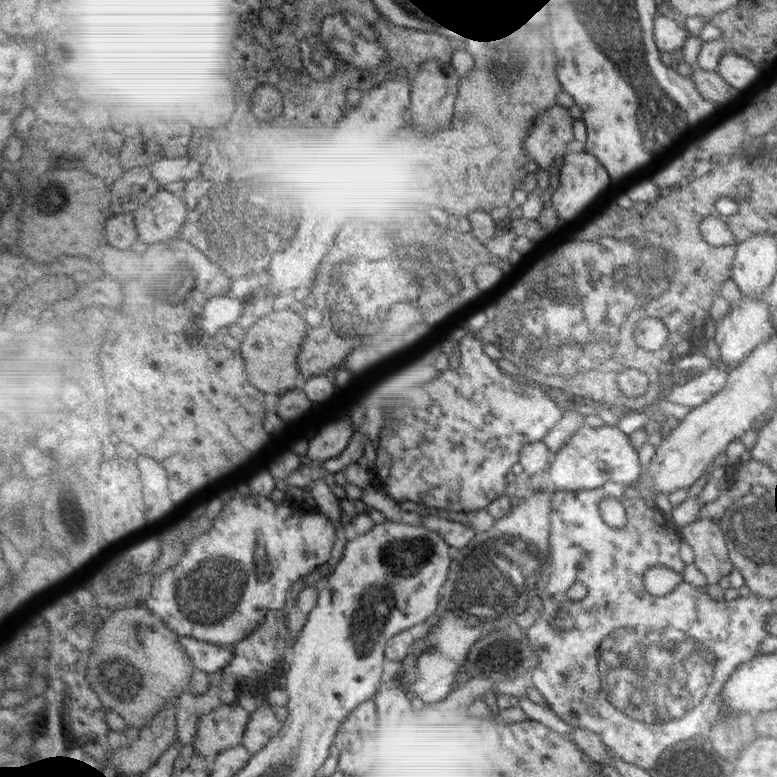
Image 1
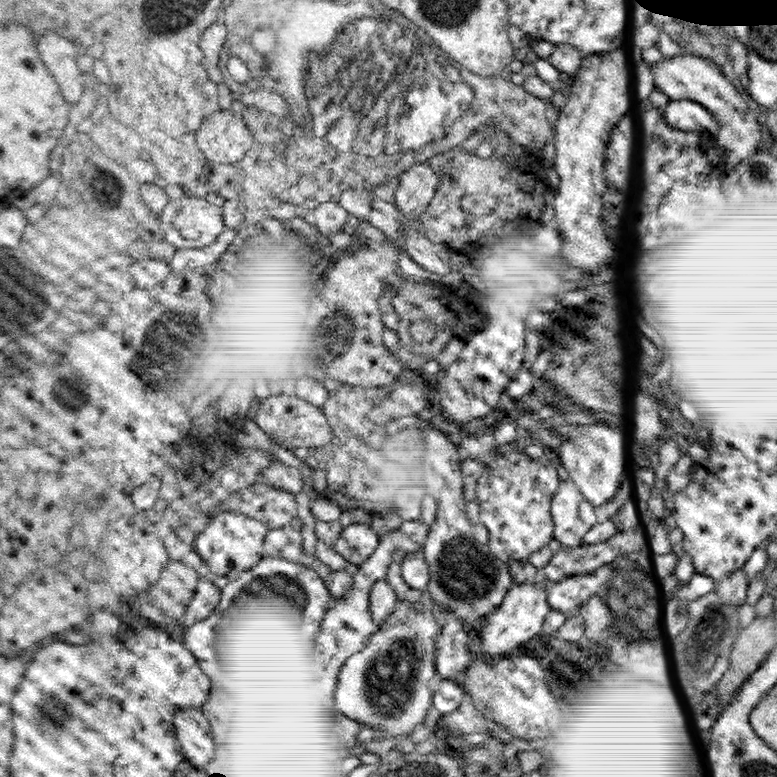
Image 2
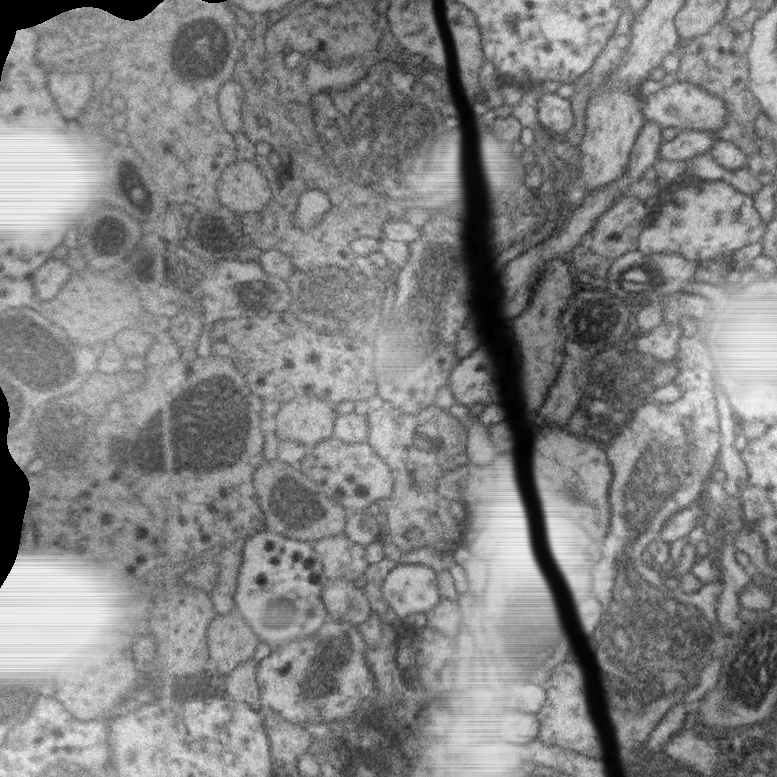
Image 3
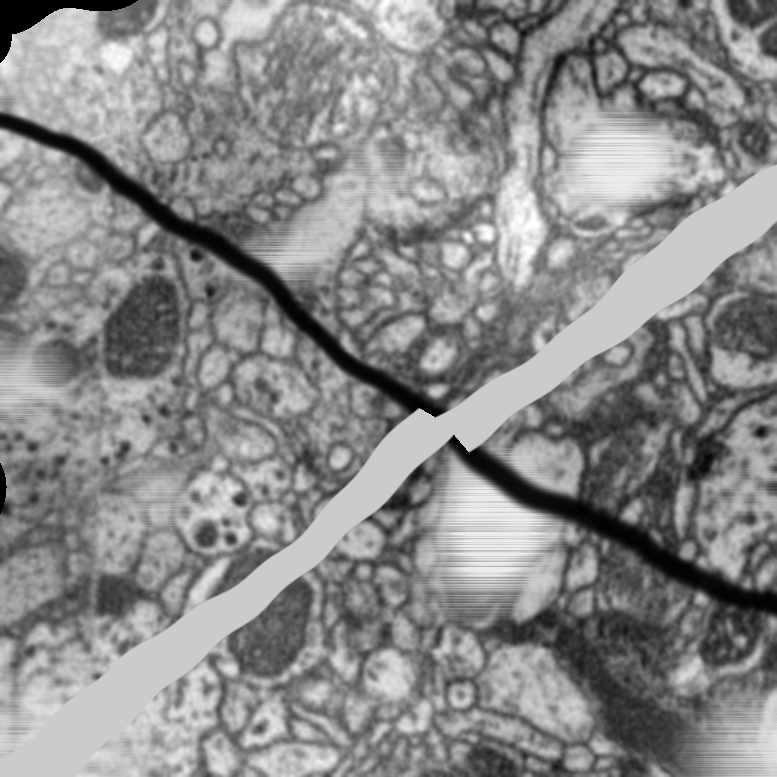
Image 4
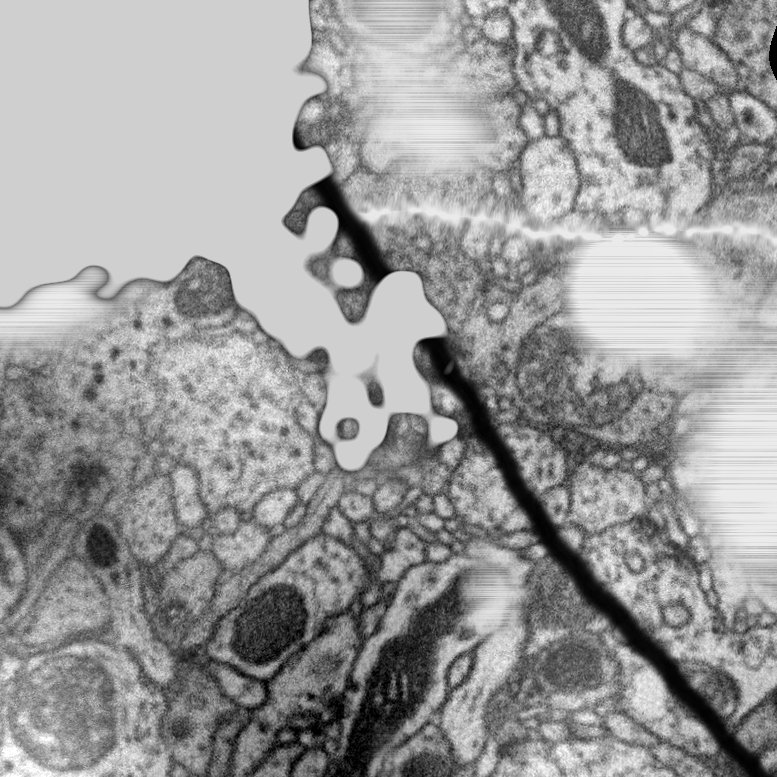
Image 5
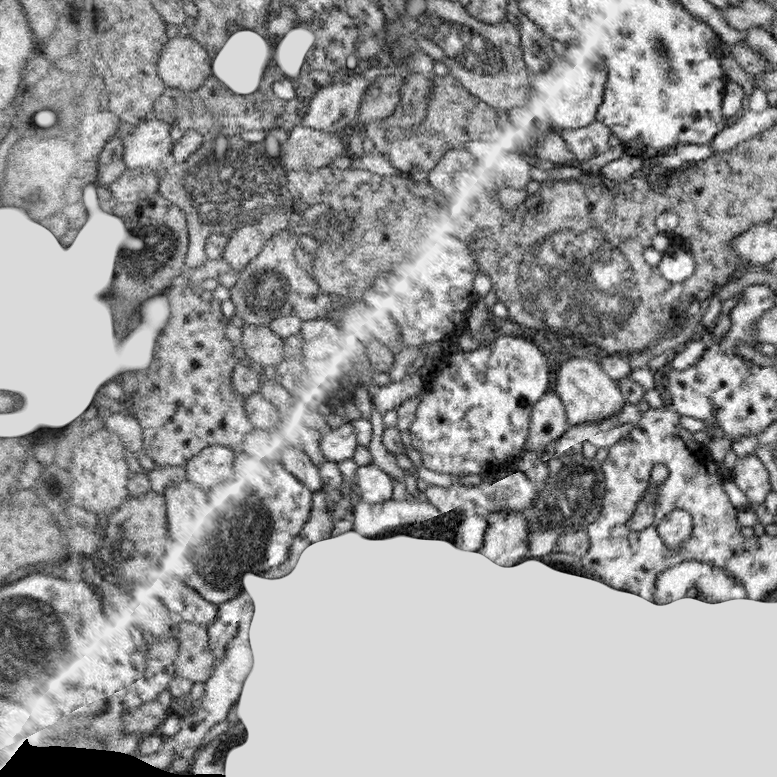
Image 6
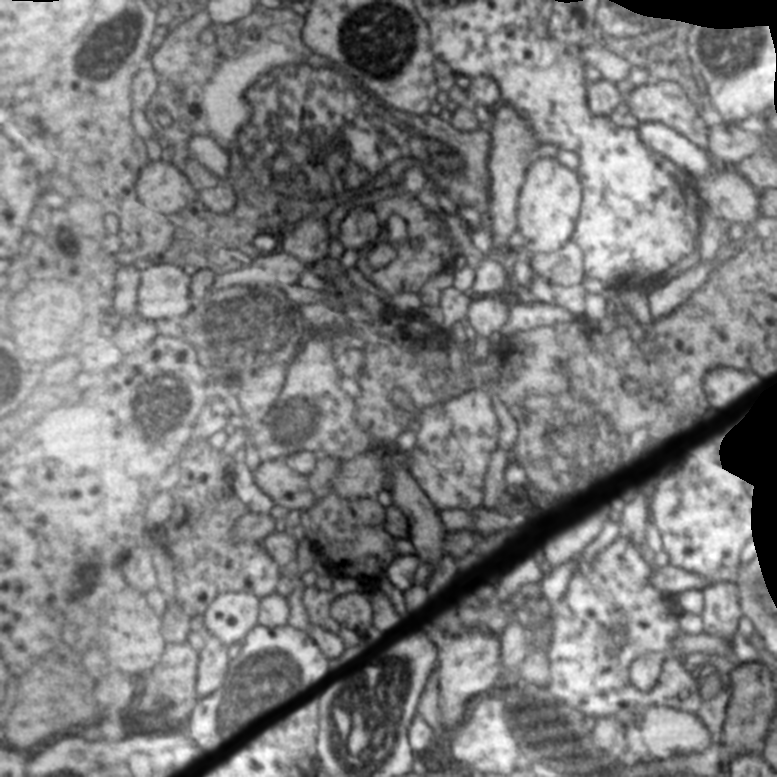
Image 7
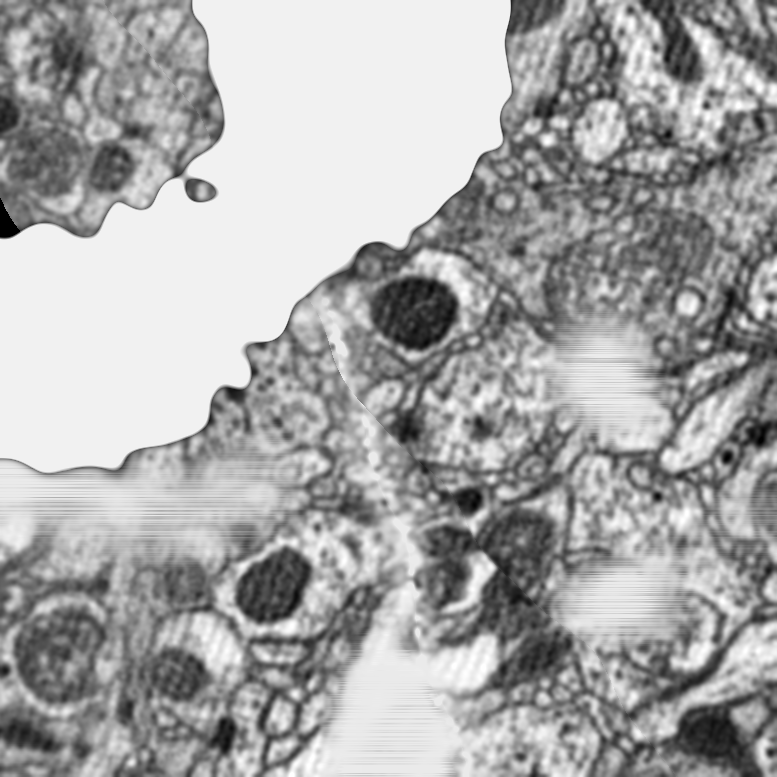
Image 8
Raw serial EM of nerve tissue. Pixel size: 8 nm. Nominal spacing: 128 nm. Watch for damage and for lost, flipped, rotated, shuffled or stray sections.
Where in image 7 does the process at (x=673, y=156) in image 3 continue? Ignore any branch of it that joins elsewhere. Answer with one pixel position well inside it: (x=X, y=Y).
(x=661, y=139)

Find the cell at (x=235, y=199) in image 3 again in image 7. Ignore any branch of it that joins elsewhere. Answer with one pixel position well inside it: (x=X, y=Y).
(x=163, y=187)

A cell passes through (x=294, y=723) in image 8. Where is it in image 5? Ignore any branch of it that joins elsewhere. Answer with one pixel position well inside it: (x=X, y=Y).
(x=277, y=772)

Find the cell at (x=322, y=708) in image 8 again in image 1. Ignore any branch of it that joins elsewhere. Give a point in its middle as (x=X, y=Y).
(x=265, y=727)

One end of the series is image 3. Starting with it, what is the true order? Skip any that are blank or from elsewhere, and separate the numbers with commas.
3, 4, 2, 7, 6, 5, 1, 8

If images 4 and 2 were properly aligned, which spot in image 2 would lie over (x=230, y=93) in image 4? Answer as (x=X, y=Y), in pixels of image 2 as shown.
(x=289, y=100)

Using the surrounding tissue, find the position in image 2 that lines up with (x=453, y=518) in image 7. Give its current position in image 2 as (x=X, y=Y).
(x=465, y=439)

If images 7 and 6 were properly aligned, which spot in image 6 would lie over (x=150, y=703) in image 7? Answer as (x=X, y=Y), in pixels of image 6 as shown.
(x=110, y=546)

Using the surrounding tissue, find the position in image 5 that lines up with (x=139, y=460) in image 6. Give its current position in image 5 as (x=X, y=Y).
(x=190, y=516)

